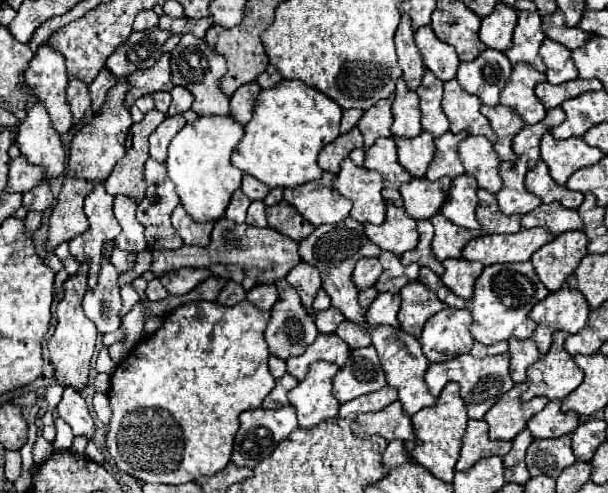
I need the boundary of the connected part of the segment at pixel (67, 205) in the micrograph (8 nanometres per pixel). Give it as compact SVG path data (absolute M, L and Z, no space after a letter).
M117 81L117 85L109 91L107 101L103 103L101 111L93 115L93 119L89 123L85 123L73 137L71 141L71 149L69 149L69 167L65 173L65 181L61 187L61 193L57 197L57 205L51 213L49 219L49 237L47 237L47 251L53 251L59 243L63 241L71 241L73 237L77 237L81 231L85 231L89 227L87 217L83 213L83 199L87 193L93 191L93 185L97 181L103 181L105 177L109 177L109 173L113 171L113 167L117 165L117 161L125 155L125 139L127 133L133 125L131 121L131 113L129 109L123 105L127 89L131 89L129 81Z

